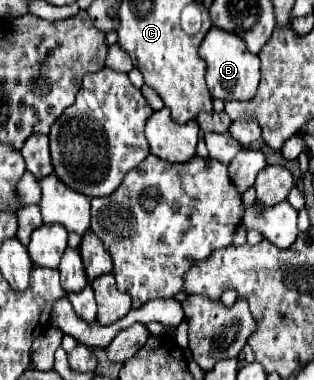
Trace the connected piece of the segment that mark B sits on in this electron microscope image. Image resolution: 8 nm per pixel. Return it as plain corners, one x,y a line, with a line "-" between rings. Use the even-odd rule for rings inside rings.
211,28
199,46
199,56
207,64
205,80
213,98
219,100
251,100
259,86
259,56
251,54
245,42
221,28

